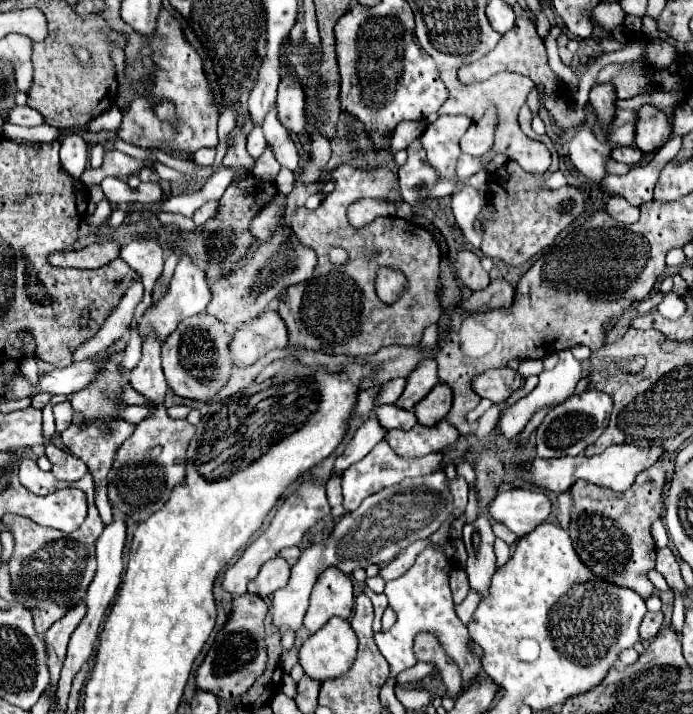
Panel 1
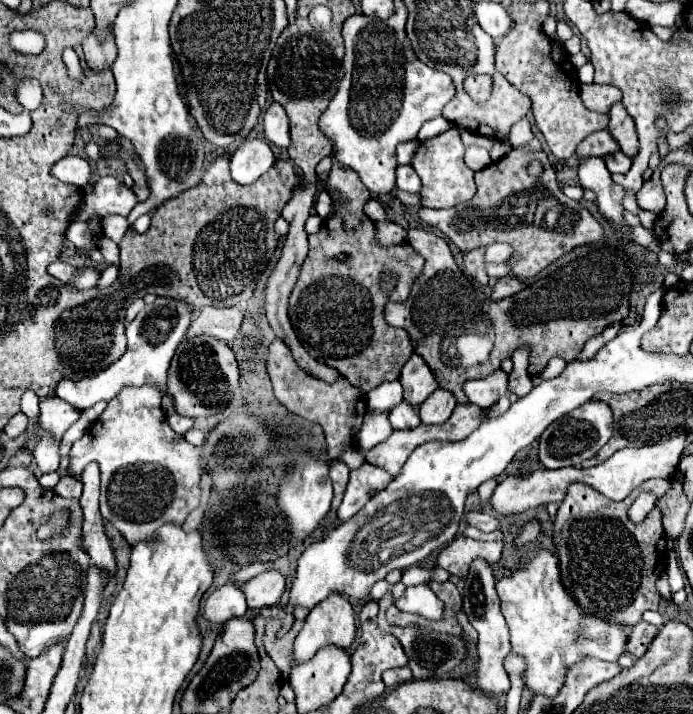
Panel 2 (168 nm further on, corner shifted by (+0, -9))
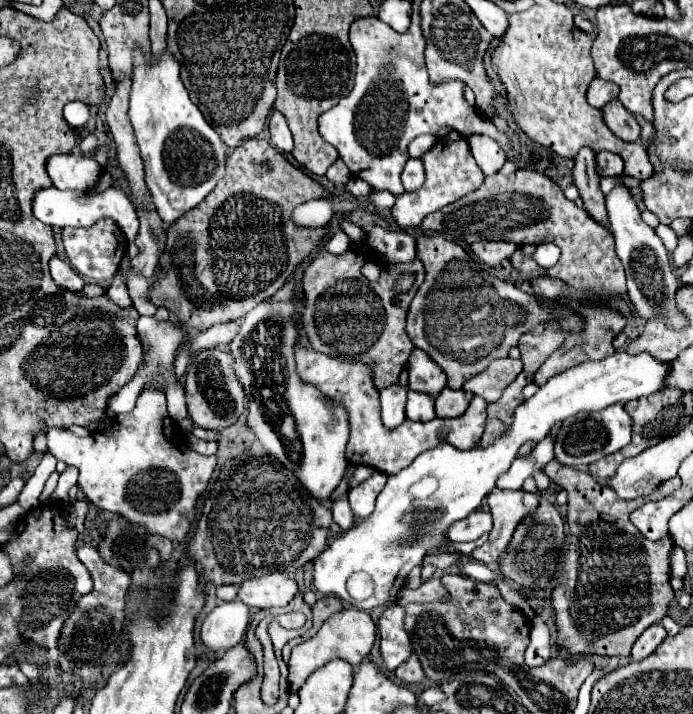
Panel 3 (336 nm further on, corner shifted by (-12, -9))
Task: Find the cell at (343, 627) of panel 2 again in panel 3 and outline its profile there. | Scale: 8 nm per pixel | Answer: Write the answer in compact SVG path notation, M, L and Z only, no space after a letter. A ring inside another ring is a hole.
M346 608L338 614L334 614L332 618L328 618L320 632L316 636L312 636L310 640L298 644L292 648L292 656L288 660L288 686L290 686L290 692L298 692L302 688L302 684L306 682L306 678L320 666L324 666L326 662L334 660L334 658L340 658L340 660L346 660L348 664L352 666L358 666L372 650L372 644L376 640L376 626L370 618L368 612L364 610L356 610L356 608Z

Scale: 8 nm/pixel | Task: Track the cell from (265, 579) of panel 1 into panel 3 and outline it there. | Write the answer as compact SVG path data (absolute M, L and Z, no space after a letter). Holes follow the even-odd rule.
M272 572L260 578L242 582L238 590L238 600L256 610L284 608L296 596L296 592L298 592L296 580L280 572Z

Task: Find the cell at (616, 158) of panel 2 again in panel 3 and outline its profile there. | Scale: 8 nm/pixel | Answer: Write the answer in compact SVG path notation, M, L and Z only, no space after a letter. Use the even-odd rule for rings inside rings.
M598 152L596 154L596 172L600 178L606 176L620 176L624 170L624 160L614 152Z

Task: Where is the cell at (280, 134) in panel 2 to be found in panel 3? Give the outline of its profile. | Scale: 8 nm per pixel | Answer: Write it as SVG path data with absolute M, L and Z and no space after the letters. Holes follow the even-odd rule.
M272 112L268 126L270 126L270 142L272 142L272 146L276 150L280 150L280 152L290 152L294 140L292 140L292 134L290 134L290 128L288 128L284 116L280 116L280 112Z

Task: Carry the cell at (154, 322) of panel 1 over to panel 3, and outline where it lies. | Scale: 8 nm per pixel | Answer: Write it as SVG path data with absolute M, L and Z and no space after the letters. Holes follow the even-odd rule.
M140 316L138 318L138 336L142 338L144 348L146 348L146 364L136 372L136 376L116 396L112 396L112 400L108 402L108 412L106 412L108 418L116 418L118 414L130 412L134 408L134 402L138 398L138 392L142 392L146 386L160 388L160 390L164 390L168 394L168 414L172 418L184 420L188 416L184 388L180 386L180 382L174 376L174 358L176 358L178 346L184 340L184 334L182 334L180 328L182 328L182 324L174 316L170 316L170 324L156 322L152 316Z

